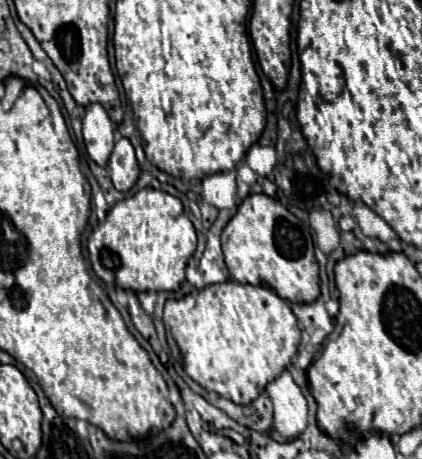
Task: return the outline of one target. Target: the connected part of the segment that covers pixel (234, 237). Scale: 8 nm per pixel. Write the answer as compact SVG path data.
M267 195L247 197L239 205L235 217L223 229L221 243L223 243L223 255L225 255L225 263L229 267L229 273L237 283L267 285L271 291L275 291L279 297L283 297L289 303L313 303L319 297L319 267L317 267L317 261L313 255L311 233L307 231L303 221L299 221L295 215L291 215L279 201L275 201Z

